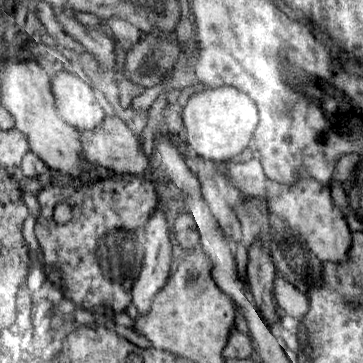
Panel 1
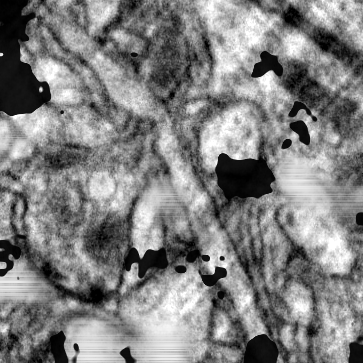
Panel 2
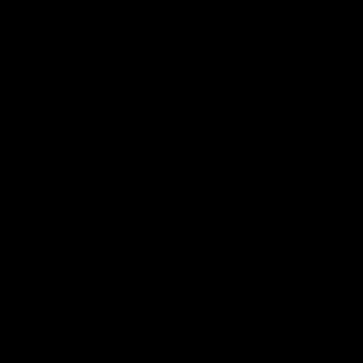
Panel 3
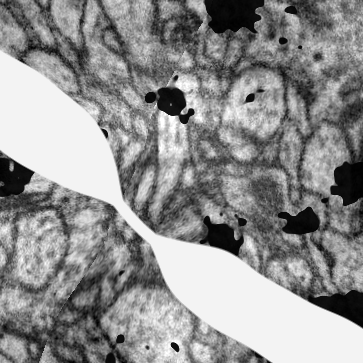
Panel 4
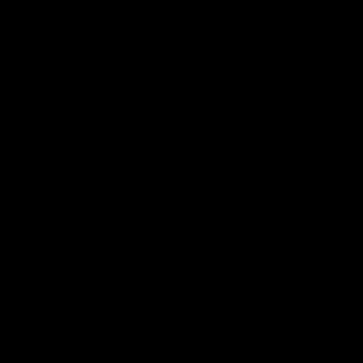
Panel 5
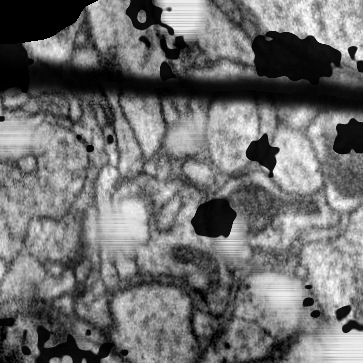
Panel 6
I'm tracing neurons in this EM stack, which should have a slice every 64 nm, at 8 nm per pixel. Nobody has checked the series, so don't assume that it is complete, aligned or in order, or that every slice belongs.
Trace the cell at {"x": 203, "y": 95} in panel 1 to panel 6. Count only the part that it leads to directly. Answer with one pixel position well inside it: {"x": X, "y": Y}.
{"x": 232, "y": 129}

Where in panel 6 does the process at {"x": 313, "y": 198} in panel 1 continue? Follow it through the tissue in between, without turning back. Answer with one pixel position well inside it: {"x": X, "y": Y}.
{"x": 291, "y": 161}

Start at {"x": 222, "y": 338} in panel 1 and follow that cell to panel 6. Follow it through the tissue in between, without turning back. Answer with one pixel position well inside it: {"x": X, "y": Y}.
{"x": 153, "y": 325}

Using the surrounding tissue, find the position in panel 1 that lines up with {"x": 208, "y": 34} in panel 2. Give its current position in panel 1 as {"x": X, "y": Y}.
{"x": 197, "y": 20}

